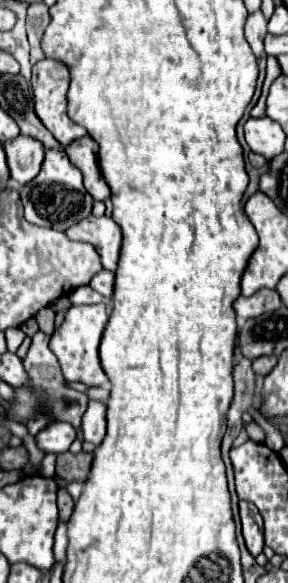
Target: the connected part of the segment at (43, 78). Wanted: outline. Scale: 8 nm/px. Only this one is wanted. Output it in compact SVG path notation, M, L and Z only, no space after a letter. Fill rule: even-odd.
M42 59L32 67L32 93L34 93L34 103L36 103L36 115L40 117L40 121L44 123L44 127L54 135L54 139L58 143L62 143L64 147L86 135L86 129L76 125L74 121L70 121L70 117L66 115L66 91L68 91L68 83L70 83L70 73L68 69L54 61L54 59Z

